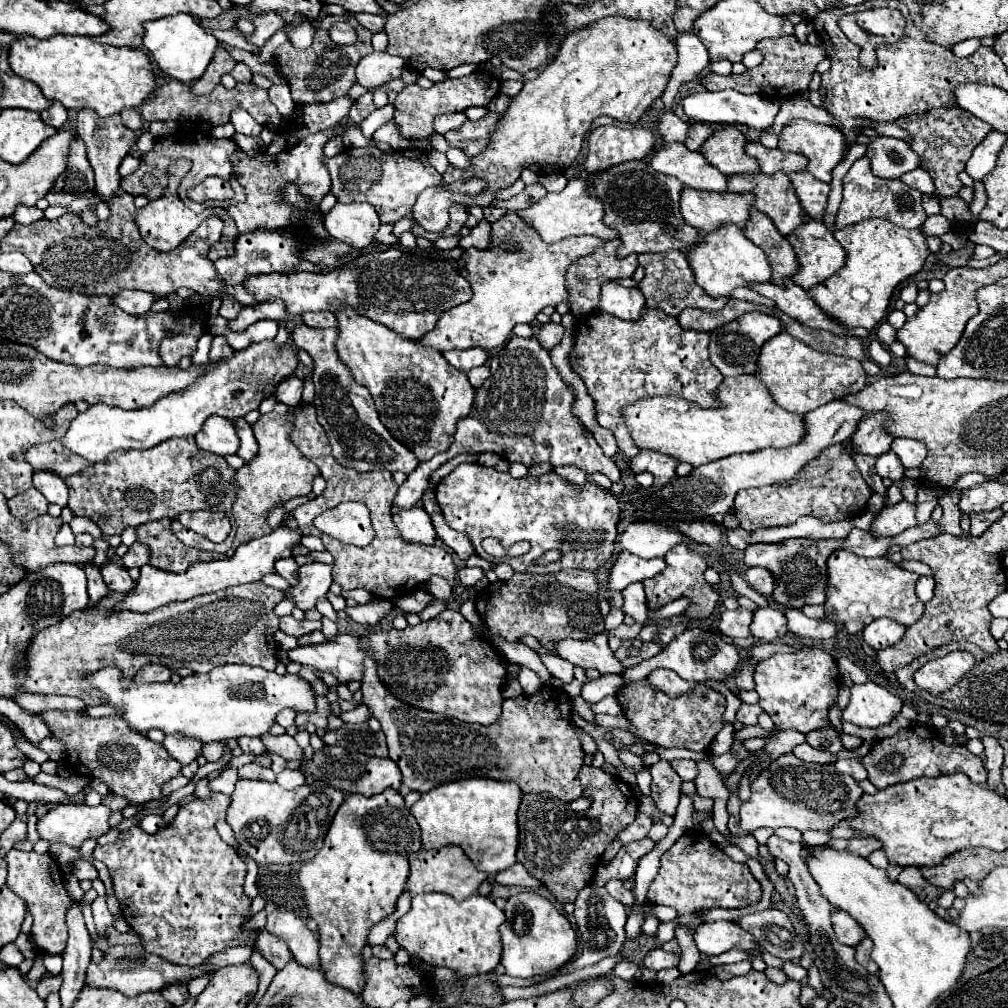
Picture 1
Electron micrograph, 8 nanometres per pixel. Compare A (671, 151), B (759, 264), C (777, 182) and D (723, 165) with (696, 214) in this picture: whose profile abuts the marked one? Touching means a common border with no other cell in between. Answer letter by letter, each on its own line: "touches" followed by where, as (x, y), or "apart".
A: touches (704, 190)
B: touches (724, 226)
C: touches (743, 193)
D: apart

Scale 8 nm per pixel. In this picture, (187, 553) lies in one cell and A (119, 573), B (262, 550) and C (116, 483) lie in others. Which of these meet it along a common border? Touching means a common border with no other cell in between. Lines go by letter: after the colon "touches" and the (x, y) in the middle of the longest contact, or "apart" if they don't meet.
A: apart
B: touches (182, 572)
C: touches (181, 541)

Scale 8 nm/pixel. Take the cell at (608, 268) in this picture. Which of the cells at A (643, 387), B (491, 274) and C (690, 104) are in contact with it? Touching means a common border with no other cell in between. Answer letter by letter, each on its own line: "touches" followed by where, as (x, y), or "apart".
A: touches (587, 313)
B: touches (570, 265)
C: apart

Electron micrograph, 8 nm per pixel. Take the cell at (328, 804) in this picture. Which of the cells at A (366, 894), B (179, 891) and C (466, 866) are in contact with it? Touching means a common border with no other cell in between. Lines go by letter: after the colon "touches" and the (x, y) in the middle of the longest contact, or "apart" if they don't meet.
A: touches (327, 832)
B: touches (228, 807)
C: apart

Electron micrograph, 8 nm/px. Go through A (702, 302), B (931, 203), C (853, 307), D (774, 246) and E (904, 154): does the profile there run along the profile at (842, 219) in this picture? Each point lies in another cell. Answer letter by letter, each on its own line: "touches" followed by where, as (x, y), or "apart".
A: apart
B: touches (923, 207)
C: touches (880, 217)
D: apart
E: touches (877, 175)

